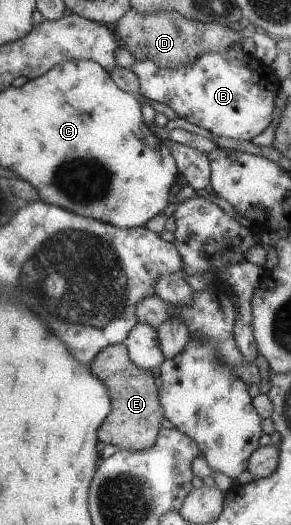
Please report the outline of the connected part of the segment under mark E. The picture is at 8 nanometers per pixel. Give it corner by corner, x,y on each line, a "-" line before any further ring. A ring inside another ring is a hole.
123,342
100,349
89,363
89,367
91,373
107,388
111,407
107,417
97,428
96,439
105,445
112,445
117,450
141,451
151,447
164,418
151,370
135,367

